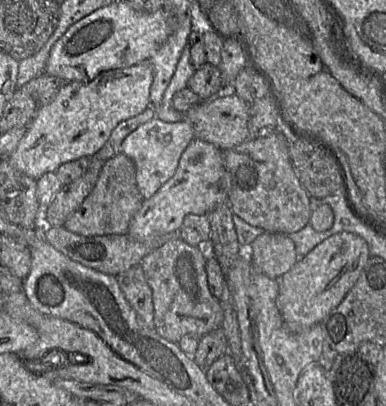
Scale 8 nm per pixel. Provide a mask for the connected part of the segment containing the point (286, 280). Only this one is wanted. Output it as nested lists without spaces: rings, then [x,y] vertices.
[[[340,232],[319,243],[280,276],[277,307],[288,330],[299,333],[321,323],[354,286],[370,256],[368,244],[361,236]]]

